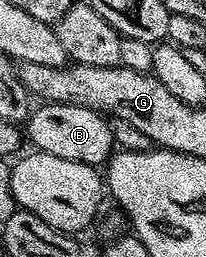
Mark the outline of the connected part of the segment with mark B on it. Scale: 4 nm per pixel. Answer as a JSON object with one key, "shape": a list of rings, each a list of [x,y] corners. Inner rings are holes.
{"shape":[[[51,102],[41,104],[30,113],[27,119],[27,127],[29,126],[29,134],[27,130],[27,138],[34,142],[36,149],[42,154],[50,154],[51,156],[59,156],[59,160],[75,160],[79,164],[87,164],[88,166],[104,167],[108,163],[111,155],[115,150],[115,143],[111,128],[108,127],[109,119],[99,110],[92,110],[86,106],[76,106],[75,104],[59,104]]]}

